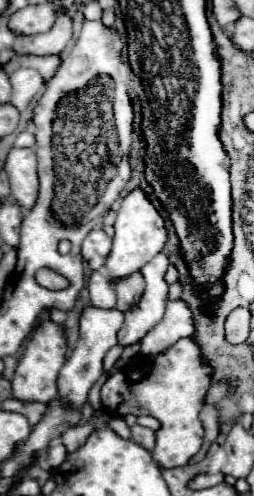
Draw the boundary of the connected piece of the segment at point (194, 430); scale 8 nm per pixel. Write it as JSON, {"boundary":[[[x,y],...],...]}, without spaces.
{"boundary":[[[181,338],[177,344],[173,344],[167,352],[157,354],[147,360],[143,366],[125,366],[111,378],[101,388],[101,402],[103,408],[111,416],[127,416],[127,414],[149,414],[161,422],[161,430],[157,430],[157,446],[153,450],[153,460],[163,466],[163,468],[175,468],[175,466],[185,466],[193,454],[199,452],[201,442],[203,442],[203,426],[199,420],[199,412],[203,408],[203,396],[209,388],[211,380],[211,368],[201,360],[199,346],[191,338]]]}

